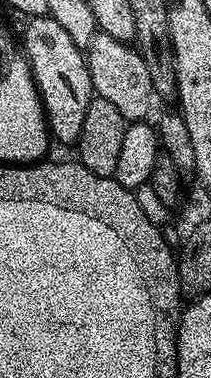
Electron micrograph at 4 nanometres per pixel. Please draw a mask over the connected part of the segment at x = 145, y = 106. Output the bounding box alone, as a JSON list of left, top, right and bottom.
[85,32,155,122]

